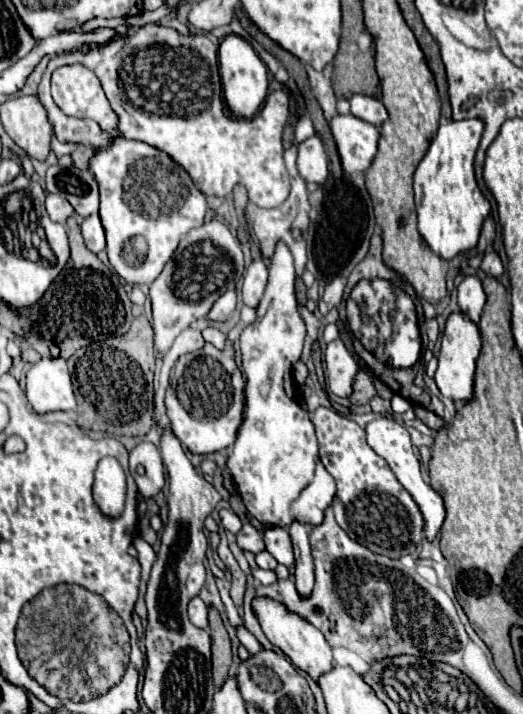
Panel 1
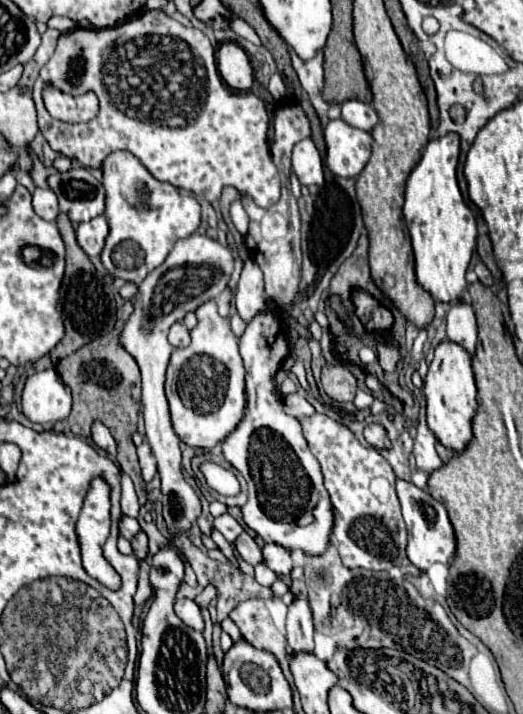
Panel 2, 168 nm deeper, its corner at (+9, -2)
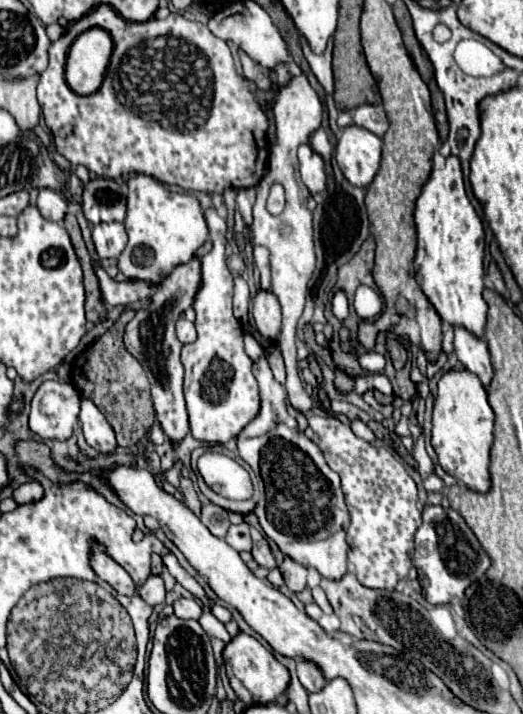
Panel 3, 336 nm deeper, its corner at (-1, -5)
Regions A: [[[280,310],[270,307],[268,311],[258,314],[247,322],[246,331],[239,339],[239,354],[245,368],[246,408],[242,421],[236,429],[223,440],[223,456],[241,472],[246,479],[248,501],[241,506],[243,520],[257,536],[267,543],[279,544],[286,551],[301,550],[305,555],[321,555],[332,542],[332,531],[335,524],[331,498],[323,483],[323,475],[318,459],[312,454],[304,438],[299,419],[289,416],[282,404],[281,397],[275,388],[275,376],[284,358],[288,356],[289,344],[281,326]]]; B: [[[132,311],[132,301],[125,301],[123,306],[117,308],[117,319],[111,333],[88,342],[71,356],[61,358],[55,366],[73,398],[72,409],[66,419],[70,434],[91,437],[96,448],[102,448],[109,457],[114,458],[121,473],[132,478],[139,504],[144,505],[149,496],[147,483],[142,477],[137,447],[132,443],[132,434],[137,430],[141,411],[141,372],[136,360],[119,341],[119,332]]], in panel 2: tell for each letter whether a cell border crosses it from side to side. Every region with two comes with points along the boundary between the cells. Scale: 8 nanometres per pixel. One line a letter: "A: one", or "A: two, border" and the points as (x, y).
A: one
B: two, border (91, 436), (90, 425), (95, 419), (99, 419), (108, 428), (115, 441), (115, 457)

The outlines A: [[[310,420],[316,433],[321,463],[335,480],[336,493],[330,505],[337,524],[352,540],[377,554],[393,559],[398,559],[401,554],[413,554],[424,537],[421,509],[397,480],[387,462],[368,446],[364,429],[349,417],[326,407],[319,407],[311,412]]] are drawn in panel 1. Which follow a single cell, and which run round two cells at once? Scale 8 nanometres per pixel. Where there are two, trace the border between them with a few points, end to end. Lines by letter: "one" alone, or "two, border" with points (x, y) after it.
A: one

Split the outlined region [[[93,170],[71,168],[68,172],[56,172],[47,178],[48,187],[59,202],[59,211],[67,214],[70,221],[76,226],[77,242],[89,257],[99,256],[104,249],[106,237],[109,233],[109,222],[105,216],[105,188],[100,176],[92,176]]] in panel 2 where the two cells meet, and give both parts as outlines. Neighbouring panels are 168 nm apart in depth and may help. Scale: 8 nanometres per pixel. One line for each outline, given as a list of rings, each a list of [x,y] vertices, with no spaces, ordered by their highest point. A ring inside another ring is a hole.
[[[82,167],[47,178],[49,189],[58,197],[59,211],[67,214],[74,226],[105,215],[105,188],[100,176],[92,174],[93,170]]]
[[[100,215],[89,222],[80,222],[75,233],[77,242],[86,255],[89,257],[101,255],[109,233],[107,216]]]

